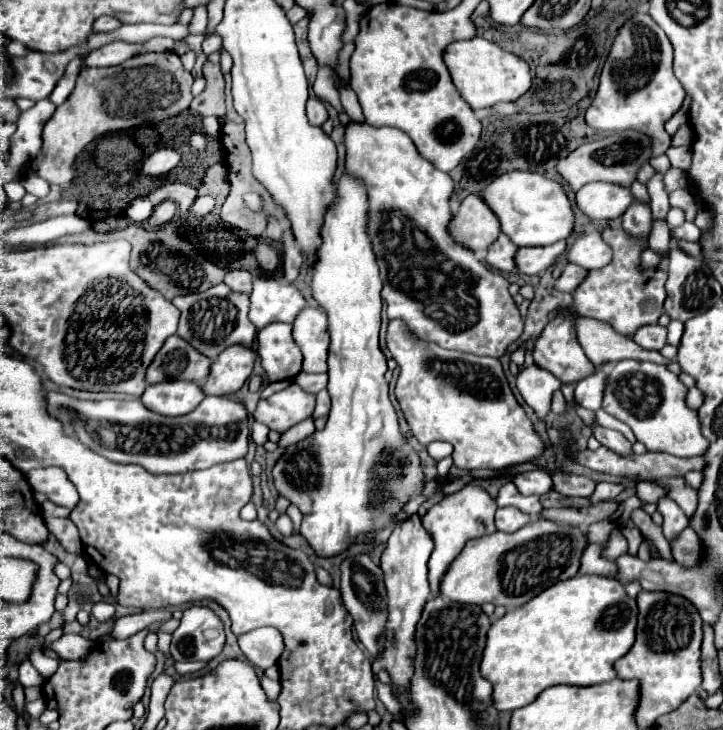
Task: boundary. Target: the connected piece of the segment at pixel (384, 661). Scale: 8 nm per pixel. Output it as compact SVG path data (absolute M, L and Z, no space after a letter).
M412 515L408 521L404 521L402 525L398 525L394 529L394 533L390 535L390 539L386 541L384 553L380 557L380 567L384 571L384 583L388 589L388 631L392 635L386 635L382 641L386 643L384 655L380 655L378 659L374 659L372 669L373 675L377 675L380 669L388 669L390 677L392 677L392 687L396 685L410 685L410 677L412 677L412 657L416 653L414 647L414 631L416 631L416 623L420 619L420 611L424 607L424 603L430 597L430 587L428 587L428 579L426 579L426 563L428 557L432 553L432 539L426 533L419 515Z

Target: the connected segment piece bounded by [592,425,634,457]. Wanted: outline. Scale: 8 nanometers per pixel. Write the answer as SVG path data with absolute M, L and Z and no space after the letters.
M596 425L596 427L592 429L592 433L594 433L594 437L596 437L604 447L612 449L612 451L618 453L620 457L634 455L634 451L632 451L632 443L630 443L622 433L618 433L618 431L610 431L610 429L604 429L604 427L600 427L600 425Z

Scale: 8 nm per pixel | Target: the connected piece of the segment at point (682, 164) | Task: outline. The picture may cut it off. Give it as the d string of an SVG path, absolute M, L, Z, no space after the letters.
M670 147L666 151L666 155L668 155L672 167L678 167L682 171L688 171L692 165L692 149L690 147L676 147L676 149Z

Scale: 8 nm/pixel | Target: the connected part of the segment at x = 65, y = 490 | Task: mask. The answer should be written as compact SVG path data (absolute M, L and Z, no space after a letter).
M46 467L46 469L34 469L28 473L28 483L32 489L48 495L50 501L56 505L74 509L78 505L78 493L76 487L68 481L66 473L62 473L60 467Z

